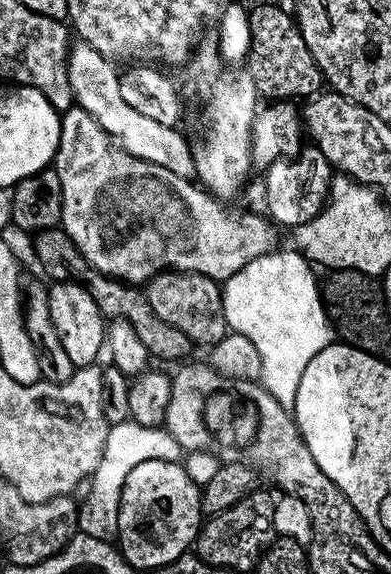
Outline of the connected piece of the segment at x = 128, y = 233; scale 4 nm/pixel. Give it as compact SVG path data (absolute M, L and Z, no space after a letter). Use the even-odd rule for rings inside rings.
M83 108L64 110L60 118L59 147L55 158L63 191L60 228L72 239L91 268L114 277L116 281L138 287L144 286L150 277L162 271L198 273L224 283L231 275L244 269L247 263L278 248L279 229L268 216L232 213L226 202L214 197L208 189L190 178L180 177L175 175L175 171L167 171L167 167L159 167L131 155Z

